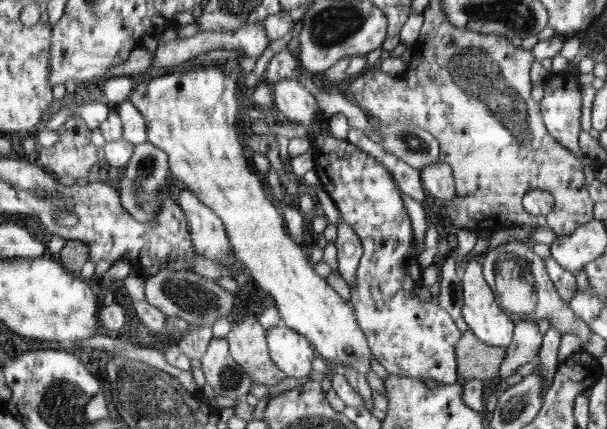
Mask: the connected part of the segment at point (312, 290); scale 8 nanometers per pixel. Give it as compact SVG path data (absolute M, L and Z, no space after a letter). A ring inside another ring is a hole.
M212 64L187 73L157 77L149 83L139 83L133 89L129 100L145 119L148 141L168 155L171 174L222 219L232 253L244 263L249 278L253 278L263 291L273 297L282 324L308 337L309 341L316 345L321 358L331 363L348 365L366 376L371 371L372 348L368 345L367 335L359 329L355 321L356 315L353 315L351 307L325 283L325 279L311 269L307 255L301 251L299 243L295 243L287 235L283 219L277 207L271 203L272 197L263 191L259 177L247 165L247 159L243 155L245 151L235 133L236 89L236 77L223 71L219 65Z

